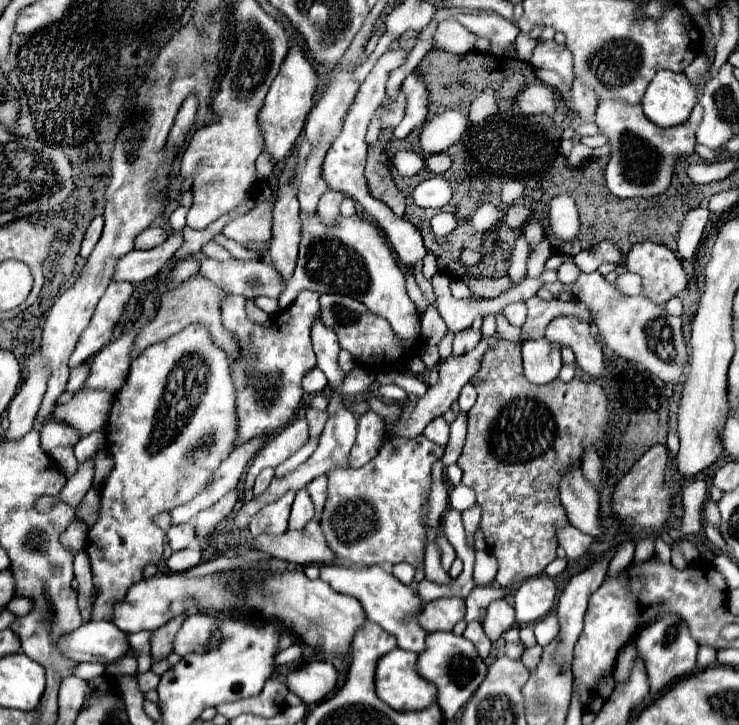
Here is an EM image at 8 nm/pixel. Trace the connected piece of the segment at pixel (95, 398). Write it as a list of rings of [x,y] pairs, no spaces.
[[[79,389],[69,403],[55,407],[55,415],[51,415],[51,419],[61,419],[73,425],[85,437],[107,425],[111,403],[113,393],[105,389]]]

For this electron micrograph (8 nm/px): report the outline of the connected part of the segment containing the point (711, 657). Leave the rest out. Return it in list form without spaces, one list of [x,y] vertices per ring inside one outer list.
[[[699,645],[697,653],[697,669],[705,669],[715,663],[715,649],[711,645]]]

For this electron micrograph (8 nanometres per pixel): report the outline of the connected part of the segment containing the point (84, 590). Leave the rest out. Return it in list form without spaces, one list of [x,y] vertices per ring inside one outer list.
[[[85,547],[75,555],[75,579],[79,581],[79,607],[81,607],[81,615],[83,621],[89,621],[89,613],[91,613],[91,605],[87,601],[89,589],[93,587],[91,583],[91,567],[89,567],[89,557]]]

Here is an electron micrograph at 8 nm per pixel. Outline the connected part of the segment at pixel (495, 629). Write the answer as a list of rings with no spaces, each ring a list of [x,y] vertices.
[[[499,599],[499,601],[493,601],[487,609],[487,617],[483,621],[483,629],[487,633],[487,637],[491,641],[497,641],[501,639],[501,635],[515,625],[515,611],[513,607],[505,601],[505,599]]]

